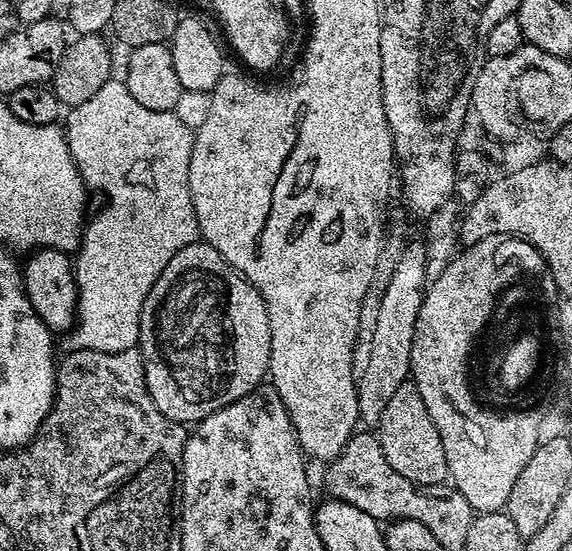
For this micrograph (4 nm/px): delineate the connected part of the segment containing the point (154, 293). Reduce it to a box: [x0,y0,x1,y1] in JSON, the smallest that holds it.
[137,239,271,423]

